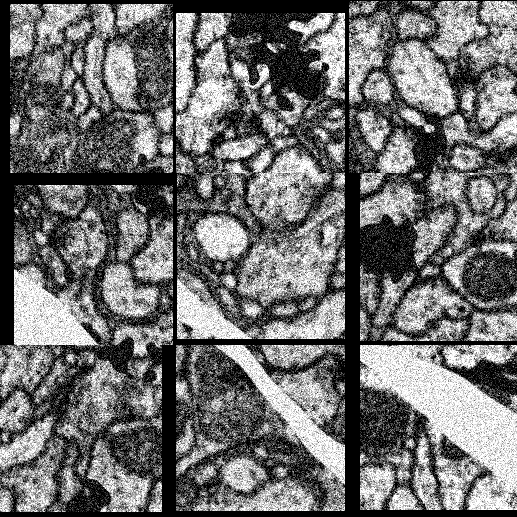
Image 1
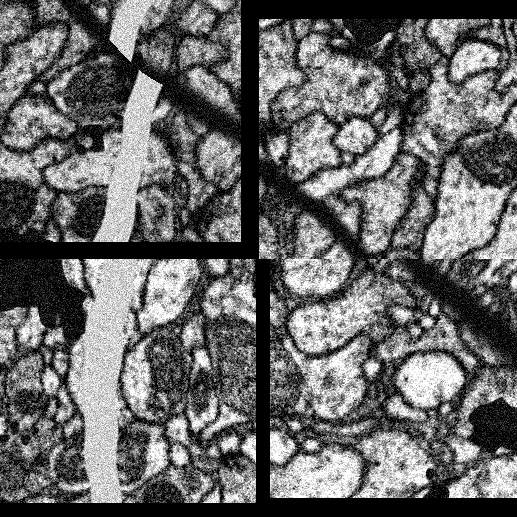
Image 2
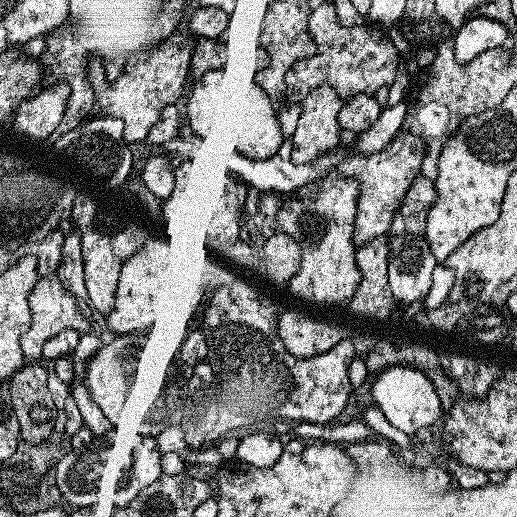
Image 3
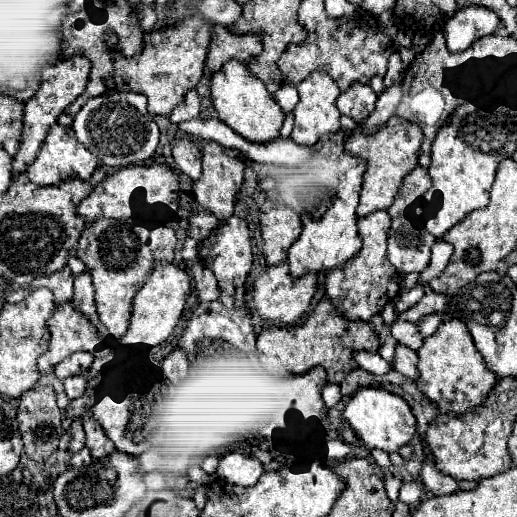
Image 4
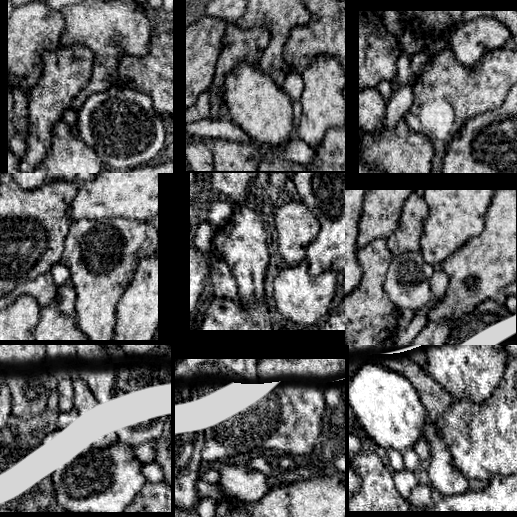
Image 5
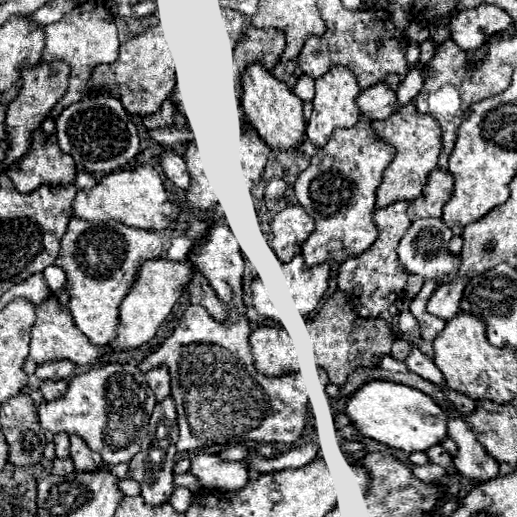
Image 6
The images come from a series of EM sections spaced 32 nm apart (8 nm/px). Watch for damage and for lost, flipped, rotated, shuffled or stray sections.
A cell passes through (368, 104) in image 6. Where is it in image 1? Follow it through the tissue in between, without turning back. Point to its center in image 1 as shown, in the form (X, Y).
(16, 413)

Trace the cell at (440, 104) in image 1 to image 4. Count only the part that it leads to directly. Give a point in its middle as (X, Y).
(241, 100)

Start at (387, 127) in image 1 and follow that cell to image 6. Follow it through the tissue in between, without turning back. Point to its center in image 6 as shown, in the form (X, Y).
(174, 166)

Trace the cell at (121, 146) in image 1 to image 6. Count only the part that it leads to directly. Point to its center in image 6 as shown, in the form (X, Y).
(87, 503)

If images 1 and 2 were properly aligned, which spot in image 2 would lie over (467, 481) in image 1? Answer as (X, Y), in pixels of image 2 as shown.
(143, 268)

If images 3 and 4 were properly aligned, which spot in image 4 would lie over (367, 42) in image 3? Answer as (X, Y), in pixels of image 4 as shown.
(357, 31)

